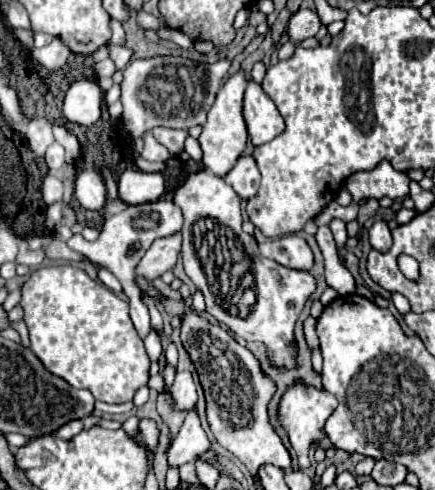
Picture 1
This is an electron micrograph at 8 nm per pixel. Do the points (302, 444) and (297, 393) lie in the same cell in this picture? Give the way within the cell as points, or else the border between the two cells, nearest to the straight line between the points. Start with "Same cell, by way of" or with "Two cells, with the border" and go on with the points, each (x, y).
Same cell, by way of (302, 419)

